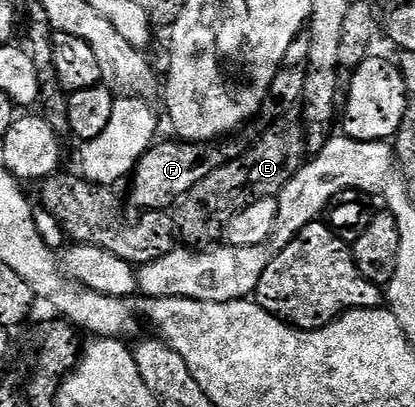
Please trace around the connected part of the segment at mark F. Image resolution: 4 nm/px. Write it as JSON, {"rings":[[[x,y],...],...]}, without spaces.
{"rings":[[[159,141],[152,145],[139,159],[138,166],[130,176],[131,203],[133,206],[139,207],[140,212],[167,211],[174,208],[179,199],[185,197],[202,179],[209,177],[209,173],[213,173],[223,163],[236,159],[241,154],[241,147],[231,143],[235,141],[223,141],[218,145],[214,142],[174,142],[162,143]]]}

